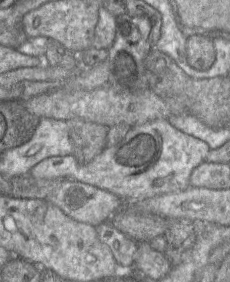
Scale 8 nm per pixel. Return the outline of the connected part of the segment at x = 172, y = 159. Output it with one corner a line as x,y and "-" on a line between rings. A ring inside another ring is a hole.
156,119
132,126
117,144
107,146
89,163
81,164
73,154
45,158
29,172
38,179
73,179
118,196
124,202
186,190
194,168
205,161
209,145
174,126
168,119

